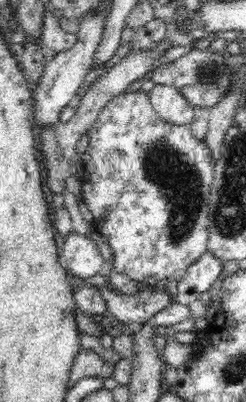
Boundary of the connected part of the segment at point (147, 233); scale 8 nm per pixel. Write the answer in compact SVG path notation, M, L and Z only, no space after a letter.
M143 90L122 93L109 100L108 104L104 105L104 108L94 121L88 135L90 135L90 140L88 140L86 150L89 157L84 160L82 199L92 212L92 215L94 215L92 227L102 235L104 241L112 249L114 270L118 274L128 276L131 280L143 284L145 288L163 287L167 280L170 279L174 279L177 282L180 281L187 274L187 269L193 263L196 263L196 260L199 260L207 250L209 212L211 210L209 201L215 170L215 160L210 155L208 145L206 145L205 141L198 140L188 125L170 124L162 120L156 109L152 106L148 93Z

